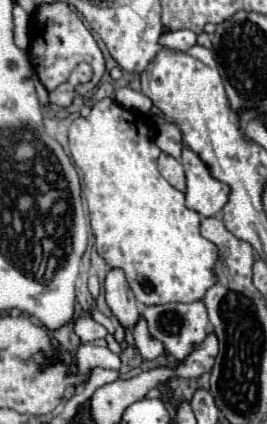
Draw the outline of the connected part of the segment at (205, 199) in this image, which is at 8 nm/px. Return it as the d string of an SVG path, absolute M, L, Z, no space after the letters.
M183 146L181 164L187 176L187 206L201 216L215 216L229 198L229 186L215 180L207 164L187 146Z

